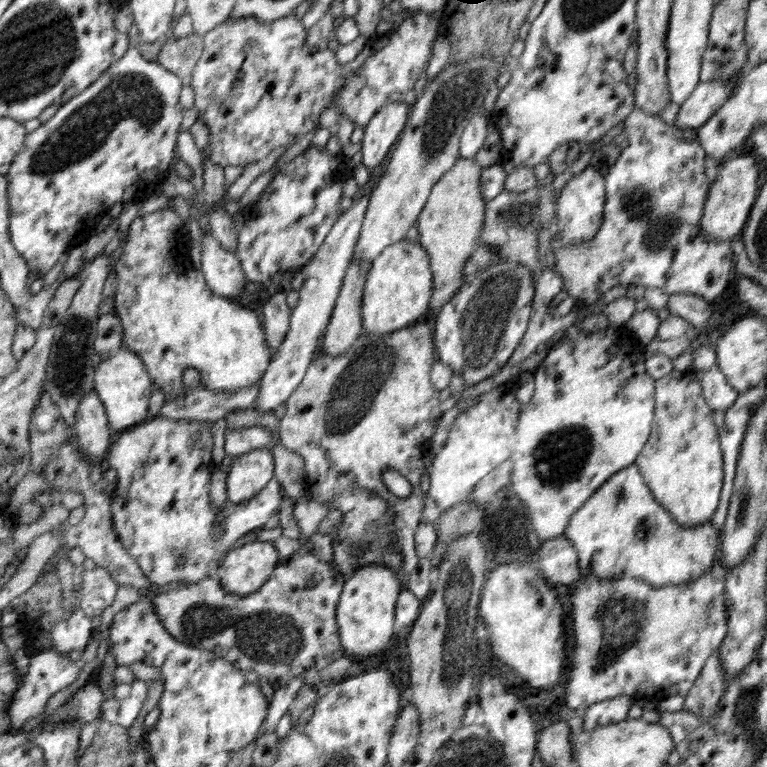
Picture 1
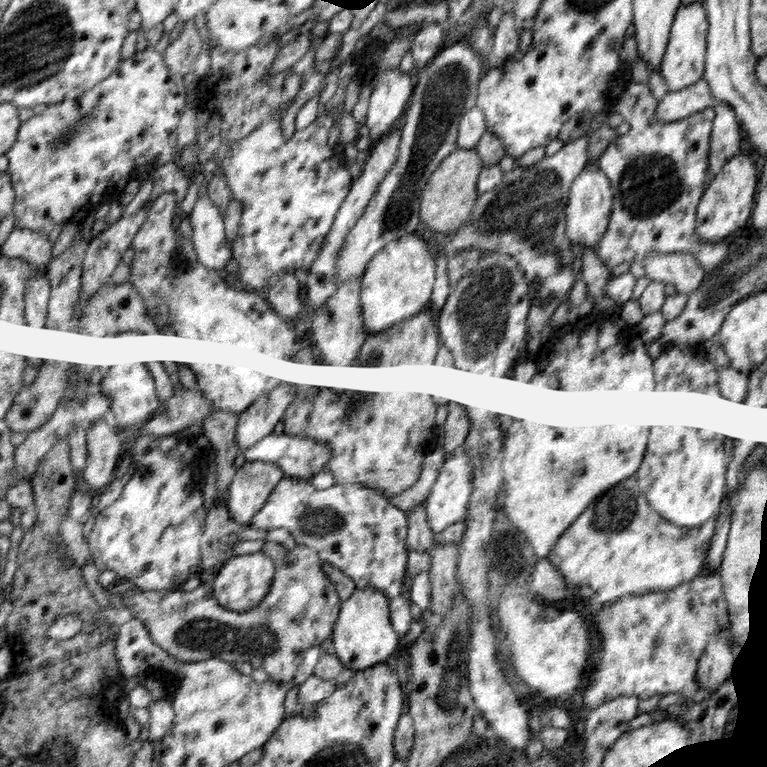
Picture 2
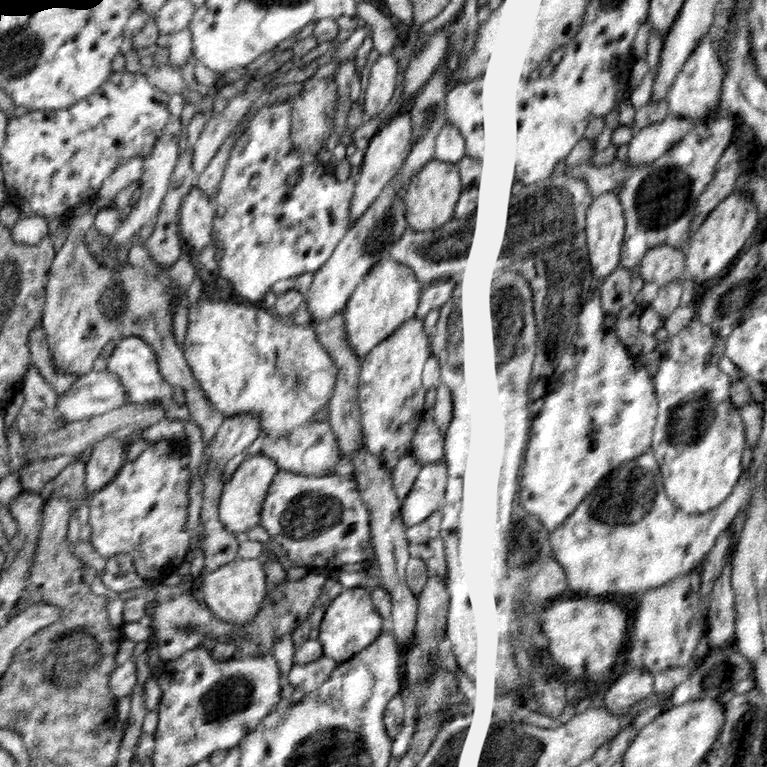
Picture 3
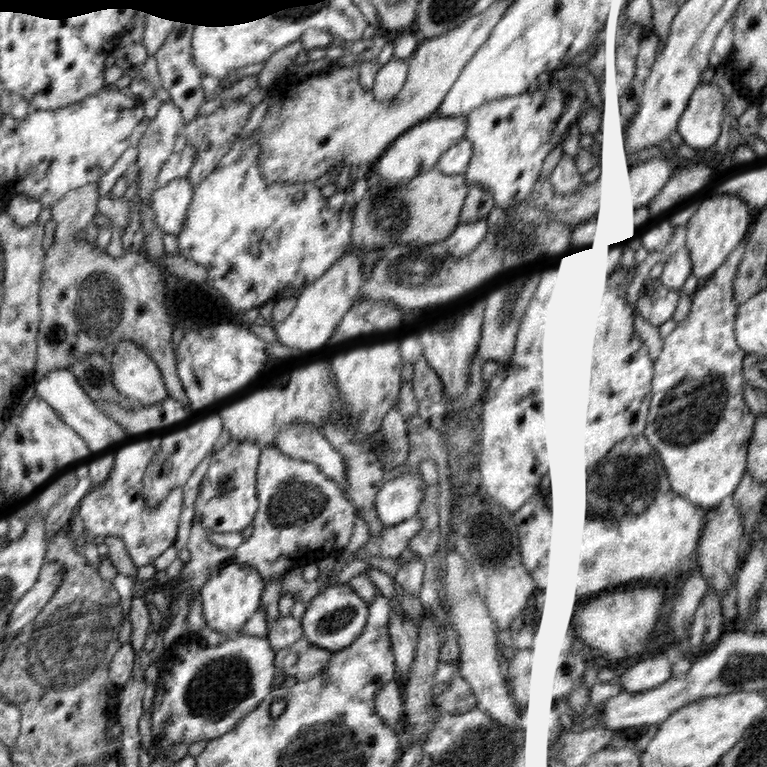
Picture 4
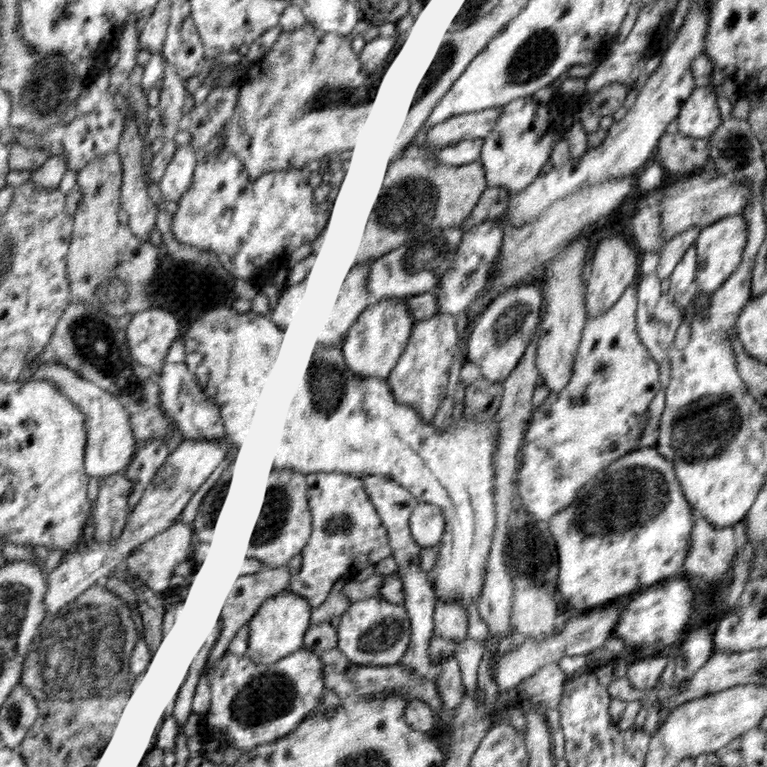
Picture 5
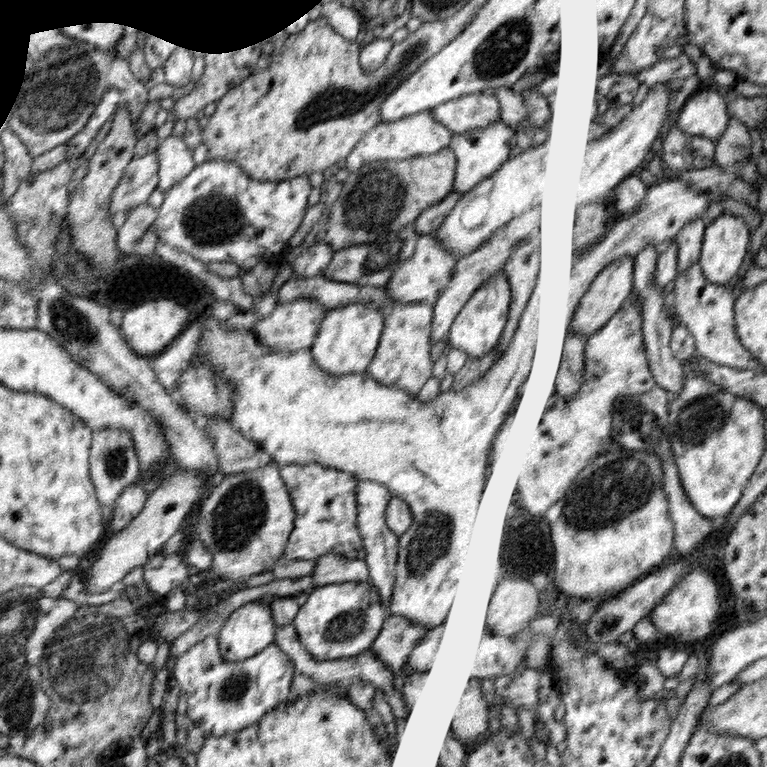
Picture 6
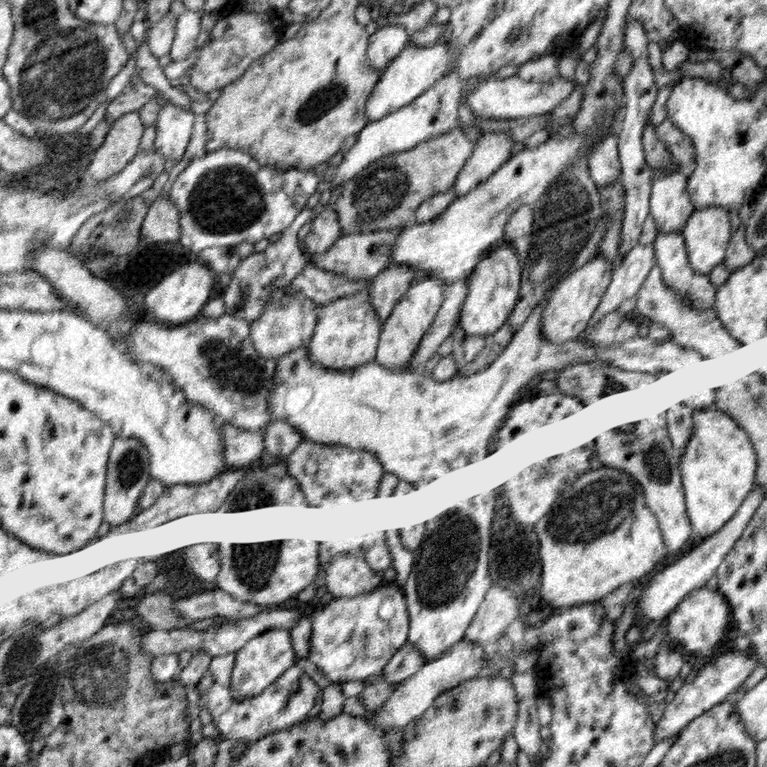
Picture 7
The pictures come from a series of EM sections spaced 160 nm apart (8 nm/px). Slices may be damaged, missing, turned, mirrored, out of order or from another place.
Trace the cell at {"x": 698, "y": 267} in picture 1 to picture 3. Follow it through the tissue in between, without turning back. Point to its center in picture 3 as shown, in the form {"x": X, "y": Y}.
{"x": 660, "y": 199}

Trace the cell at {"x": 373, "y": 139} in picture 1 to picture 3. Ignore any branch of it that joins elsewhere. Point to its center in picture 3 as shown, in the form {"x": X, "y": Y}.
{"x": 381, "y": 88}

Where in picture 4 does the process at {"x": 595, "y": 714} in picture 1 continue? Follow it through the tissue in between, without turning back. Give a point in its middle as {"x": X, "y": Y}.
{"x": 651, "y": 674}

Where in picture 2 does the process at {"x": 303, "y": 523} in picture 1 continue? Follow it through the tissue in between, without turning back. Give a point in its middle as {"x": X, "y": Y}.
{"x": 303, "y": 610}

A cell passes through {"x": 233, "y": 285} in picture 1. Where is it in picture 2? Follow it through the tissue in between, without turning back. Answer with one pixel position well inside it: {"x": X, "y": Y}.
{"x": 214, "y": 252}

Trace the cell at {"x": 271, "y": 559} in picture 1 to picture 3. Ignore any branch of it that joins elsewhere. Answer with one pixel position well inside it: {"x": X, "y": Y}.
{"x": 236, "y": 593}

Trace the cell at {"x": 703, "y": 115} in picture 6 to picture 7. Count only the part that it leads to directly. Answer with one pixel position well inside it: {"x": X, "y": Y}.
{"x": 738, "y": 144}

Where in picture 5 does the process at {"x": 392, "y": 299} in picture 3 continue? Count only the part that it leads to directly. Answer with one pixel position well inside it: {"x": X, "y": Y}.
{"x": 377, "y": 342}

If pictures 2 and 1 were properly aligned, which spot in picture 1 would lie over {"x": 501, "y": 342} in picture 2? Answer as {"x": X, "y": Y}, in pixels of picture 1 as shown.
{"x": 500, "y": 357}

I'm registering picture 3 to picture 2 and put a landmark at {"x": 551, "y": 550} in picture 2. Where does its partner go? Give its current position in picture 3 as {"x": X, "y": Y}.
{"x": 565, "y": 534}

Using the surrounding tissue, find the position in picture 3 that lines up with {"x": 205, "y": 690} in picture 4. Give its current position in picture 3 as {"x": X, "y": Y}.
{"x": 216, "y": 698}

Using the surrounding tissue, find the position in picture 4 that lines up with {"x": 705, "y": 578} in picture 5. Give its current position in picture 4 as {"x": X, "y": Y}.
{"x": 705, "y": 567}

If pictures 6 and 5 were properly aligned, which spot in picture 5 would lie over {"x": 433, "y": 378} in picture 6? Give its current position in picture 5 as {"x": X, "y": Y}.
{"x": 455, "y": 385}

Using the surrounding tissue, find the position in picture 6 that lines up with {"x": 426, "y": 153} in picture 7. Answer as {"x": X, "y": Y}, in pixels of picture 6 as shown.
{"x": 415, "y": 166}

